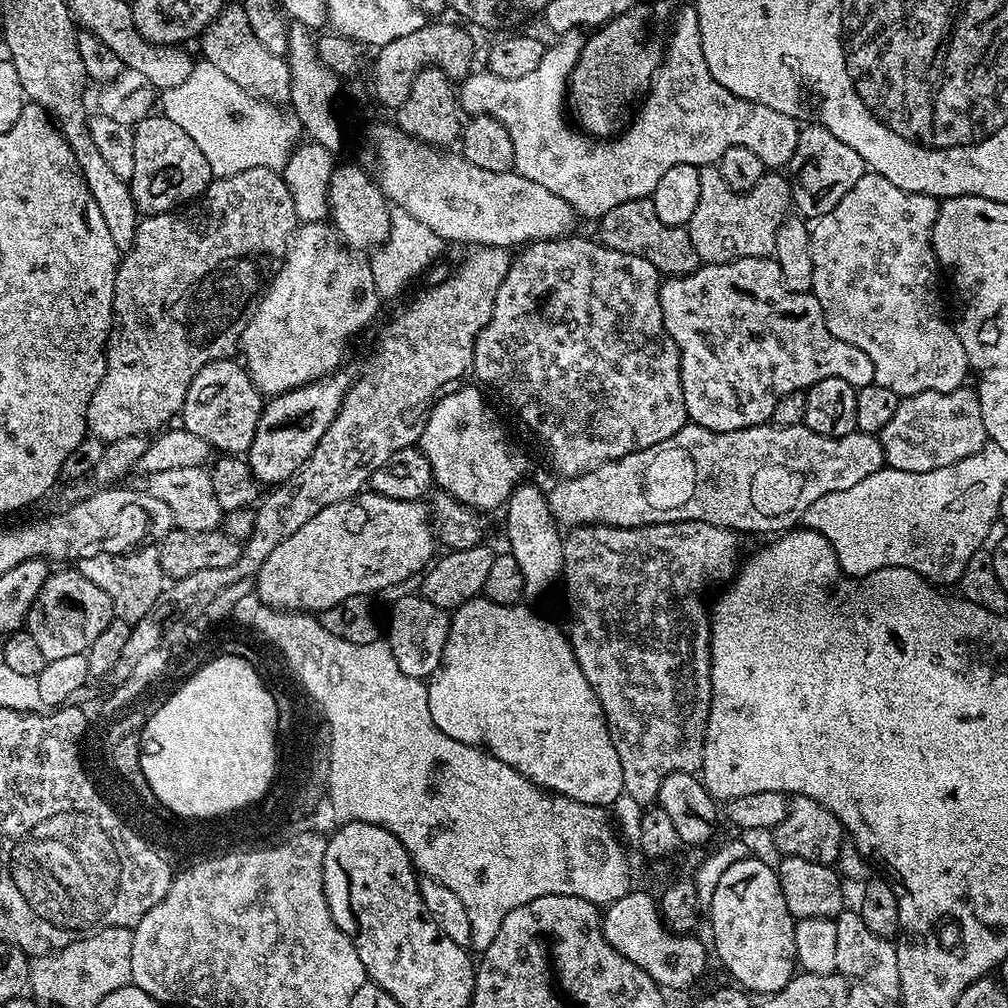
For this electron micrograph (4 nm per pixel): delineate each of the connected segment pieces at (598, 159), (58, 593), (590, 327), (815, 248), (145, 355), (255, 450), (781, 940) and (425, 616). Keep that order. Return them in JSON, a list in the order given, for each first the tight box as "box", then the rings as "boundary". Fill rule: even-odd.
[{"box":[458,24,801,222],"boundary":[[[680,24],[677,28],[675,25],[671,29],[663,65],[656,73],[650,91],[643,97],[644,109],[633,118],[632,125],[624,133],[621,131],[615,138],[597,138],[575,127],[570,128],[566,122],[568,82],[585,39],[579,29],[561,33],[555,39],[557,41],[545,49],[533,72],[508,79],[487,70],[478,70],[462,80],[458,88],[460,107],[467,115],[494,117],[506,127],[514,145],[514,170],[557,194],[576,211],[577,217],[589,216],[592,222],[596,222],[606,210],[614,210],[614,206],[622,206],[622,202],[651,197],[654,186],[658,186],[662,174],[666,174],[670,166],[712,166],[720,161],[726,150],[730,150],[730,146],[746,146],[746,150],[754,150],[754,154],[758,154],[764,165],[772,170],[783,169],[783,164],[784,167],[791,165],[801,125],[793,116],[778,114],[778,110],[770,110],[770,106],[730,94],[730,90],[710,74],[700,41],[694,38],[693,25],[691,28],[688,24]]]},{"box":[26,566,114,661],"boundary":[[[64,566],[61,572],[53,571],[46,578],[46,586],[38,594],[34,606],[28,611],[26,630],[34,634],[42,649],[45,661],[70,658],[70,654],[85,654],[108,623],[114,619],[112,599],[102,586],[94,586],[75,567]]]},{"box":[471,234,689,477],"boundary":[[[569,234],[559,240],[537,240],[521,247],[515,253],[510,270],[498,288],[498,298],[494,300],[494,310],[490,314],[490,322],[478,334],[474,342],[471,371],[481,380],[481,385],[489,384],[496,392],[501,392],[512,404],[521,408],[520,416],[532,424],[544,428],[540,436],[548,447],[548,456],[552,464],[561,473],[561,477],[581,476],[583,472],[594,470],[611,460],[622,458],[634,450],[646,450],[646,446],[658,446],[658,442],[666,442],[684,425],[689,423],[686,410],[686,398],[682,398],[682,378],[680,377],[680,351],[670,338],[662,318],[662,302],[660,286],[662,274],[646,258],[638,258],[634,254],[622,254],[618,250],[610,250],[595,239],[583,240],[577,234]],[[539,408],[544,412],[552,412],[552,416],[540,416]]]},{"box":[811,170,970,398],"boundary":[[[868,170],[865,171],[862,178],[858,178],[858,182],[854,182],[854,187],[846,193],[846,198],[842,198],[842,202],[838,202],[838,206],[834,206],[834,210],[830,210],[830,214],[821,216],[819,220],[815,221],[811,225],[811,246],[812,246],[812,256],[813,256],[813,284],[811,293],[813,296],[818,298],[818,302],[822,306],[824,311],[824,317],[826,318],[826,326],[830,330],[830,334],[834,338],[838,338],[842,342],[850,342],[850,346],[858,346],[858,350],[862,350],[862,354],[868,355],[870,362],[874,362],[874,381],[875,383],[886,386],[886,390],[894,390],[894,394],[898,394],[901,398],[906,396],[917,396],[923,392],[952,392],[955,388],[965,387],[966,381],[964,380],[967,376],[970,376],[970,369],[968,366],[968,359],[966,358],[966,350],[962,350],[962,342],[958,338],[956,329],[954,327],[953,321],[947,320],[944,317],[944,300],[940,297],[940,276],[941,273],[938,271],[938,261],[936,259],[936,251],[932,245],[932,231],[934,230],[934,222],[938,218],[938,210],[940,209],[937,197],[927,196],[926,194],[918,194],[917,192],[907,192],[902,190],[898,186],[894,186],[894,182],[890,182],[890,178],[882,178],[877,172]]]},{"box":[86,168,298,441],"boundary":[[[255,168],[242,174],[221,176],[213,179],[206,191],[195,200],[170,212],[154,212],[145,215],[136,225],[134,242],[128,251],[120,257],[120,265],[114,278],[114,306],[112,307],[112,332],[108,336],[106,349],[106,370],[102,374],[102,382],[98,382],[98,390],[90,398],[90,406],[86,410],[88,430],[91,435],[102,441],[130,438],[131,436],[148,436],[161,431],[169,422],[175,421],[184,406],[186,390],[190,390],[190,382],[202,366],[215,360],[227,360],[235,357],[240,351],[240,339],[258,306],[264,297],[264,291],[280,270],[284,255],[288,252],[288,242],[296,231],[298,221],[294,210],[294,198],[290,198],[290,190],[286,186],[283,175],[275,168]]]},{"box":[246,370,352,486],"boundary":[[[337,370],[312,384],[271,397],[265,403],[254,442],[250,442],[246,453],[250,470],[261,485],[275,486],[286,482],[308,461],[322,434],[330,430],[330,422],[334,422],[352,382],[351,375]]]},{"box":[706,858,798,994],"boundary":[[[747,858],[742,861],[734,862],[732,866],[724,873],[722,878],[718,879],[718,886],[714,889],[713,900],[706,908],[706,916],[712,919],[712,942],[711,947],[716,947],[716,956],[724,963],[724,968],[733,976],[735,983],[739,987],[747,990],[749,993],[764,992],[760,994],[771,994],[774,992],[781,992],[789,982],[792,981],[794,973],[797,971],[798,965],[796,963],[796,951],[794,950],[794,930],[796,929],[796,920],[790,914],[790,910],[786,906],[786,898],[782,898],[782,886],[780,885],[780,877],[777,869],[772,868],[764,860],[754,860],[754,858]]]},{"box":[386,594,450,681],"boundary":[[[419,594],[400,596],[392,604],[392,613],[386,620],[386,643],[398,662],[398,670],[410,678],[427,681],[438,670],[448,641],[450,616],[445,609],[434,606]]]}]

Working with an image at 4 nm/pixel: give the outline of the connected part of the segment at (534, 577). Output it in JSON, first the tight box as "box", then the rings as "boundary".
{"box":[508,482,564,593],"boundary":[[[521,482],[508,499],[508,544],[514,562],[522,569],[525,593],[544,592],[561,579],[564,570],[564,536],[561,525],[552,517],[545,489]]]}

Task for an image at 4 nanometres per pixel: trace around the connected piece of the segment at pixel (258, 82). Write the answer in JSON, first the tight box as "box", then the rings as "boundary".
{"box":[198,2,292,102],"boundary":[[[232,2],[227,8],[220,11],[220,17],[202,33],[198,45],[203,59],[210,61],[226,78],[238,82],[250,95],[265,102],[282,102],[288,100],[292,75],[288,69],[287,59],[277,58],[258,42],[254,30],[250,30],[250,18],[246,18],[243,3]]]}

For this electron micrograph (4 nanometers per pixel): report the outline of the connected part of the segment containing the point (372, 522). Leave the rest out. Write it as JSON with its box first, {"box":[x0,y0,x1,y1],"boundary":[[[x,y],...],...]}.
{"box":[254,490,438,614],"boundary":[[[365,490],[353,496],[351,500],[334,502],[334,506],[326,506],[326,510],[314,514],[314,518],[310,518],[310,522],[306,522],[306,526],[294,530],[294,534],[290,534],[290,538],[286,538],[278,546],[274,546],[270,558],[266,558],[266,562],[262,562],[262,566],[256,571],[254,592],[265,604],[269,604],[271,600],[284,600],[284,610],[290,613],[319,614],[338,602],[346,602],[346,598],[354,598],[355,596],[371,597],[372,592],[380,592],[383,588],[390,587],[391,584],[400,584],[403,580],[410,579],[411,576],[417,575],[416,577],[419,577],[433,563],[434,555],[432,556],[432,551],[437,550],[437,548],[438,543],[433,533],[430,508],[427,503],[419,500],[395,500],[394,498],[380,496],[374,491]]]}

